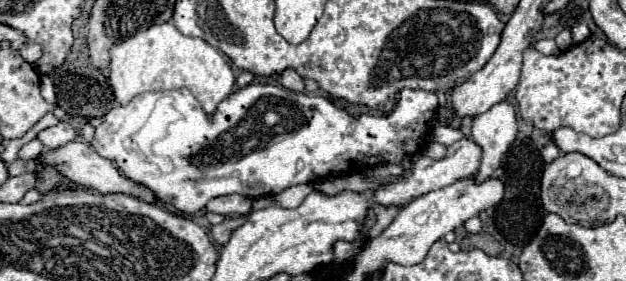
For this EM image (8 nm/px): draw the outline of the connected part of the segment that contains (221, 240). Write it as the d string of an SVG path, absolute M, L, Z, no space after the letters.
M224 221L222 225L214 225L212 227L212 237L218 245L226 245L228 239L230 239L230 231L232 231L232 223L230 221Z

